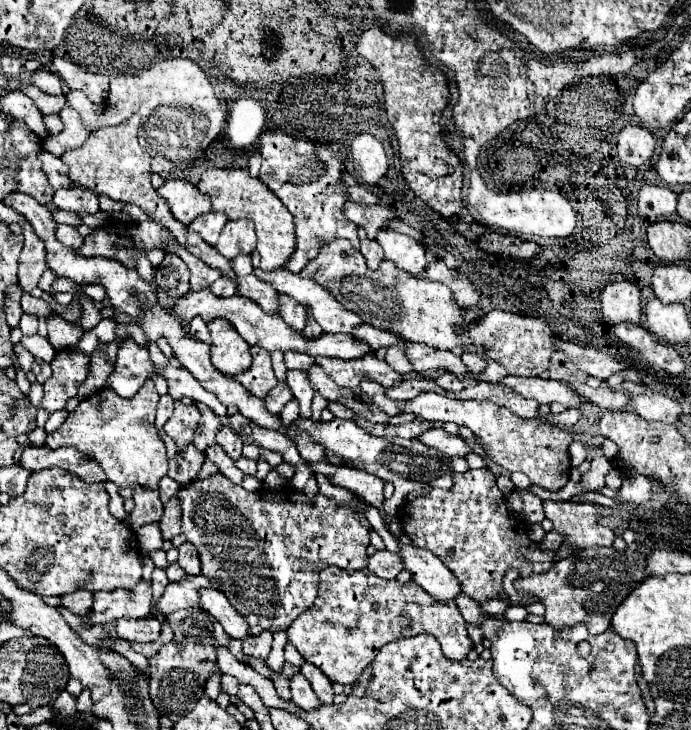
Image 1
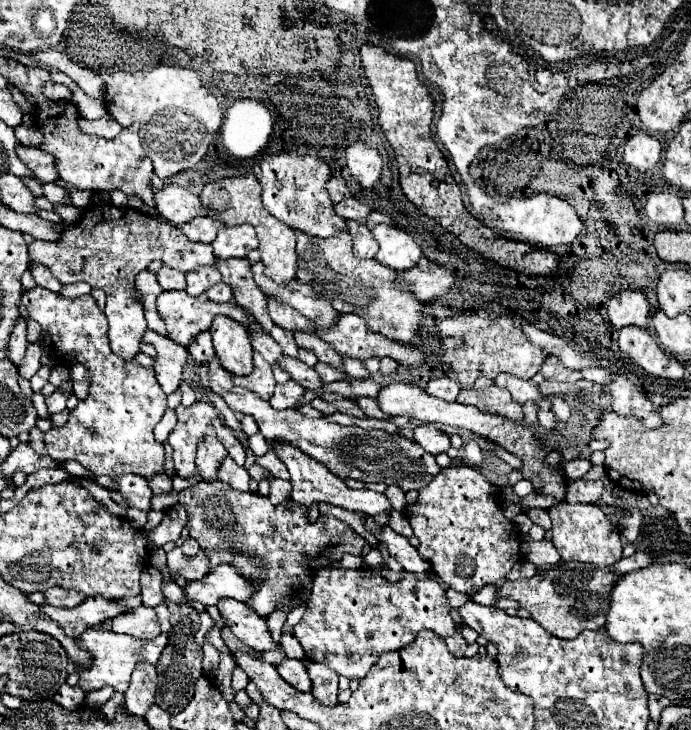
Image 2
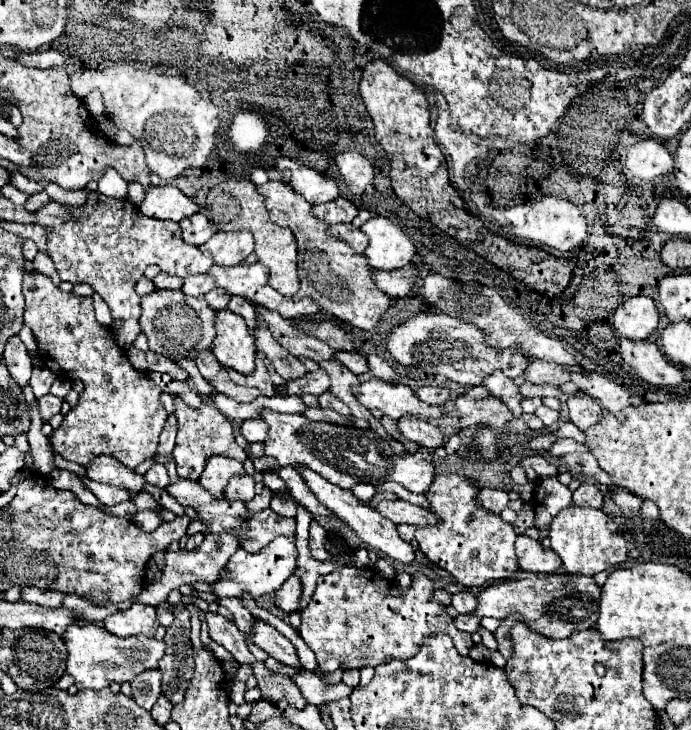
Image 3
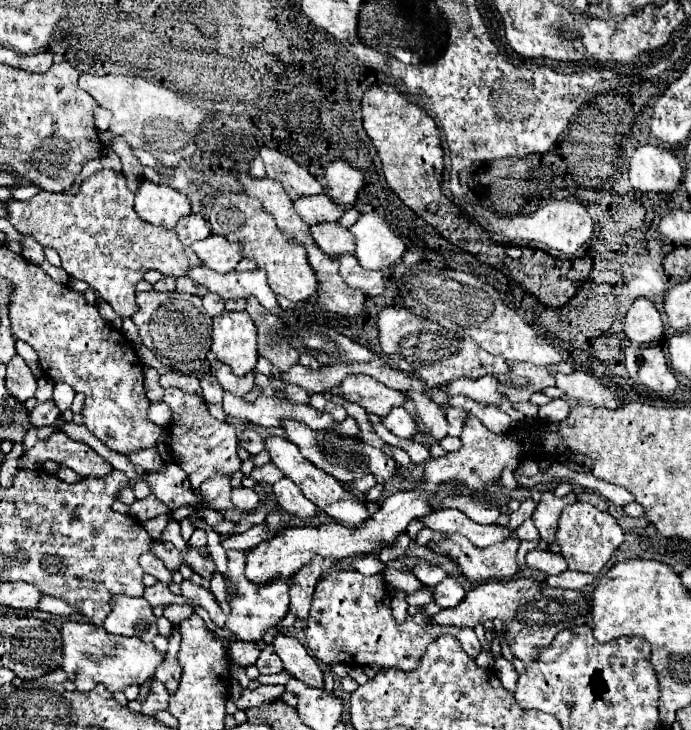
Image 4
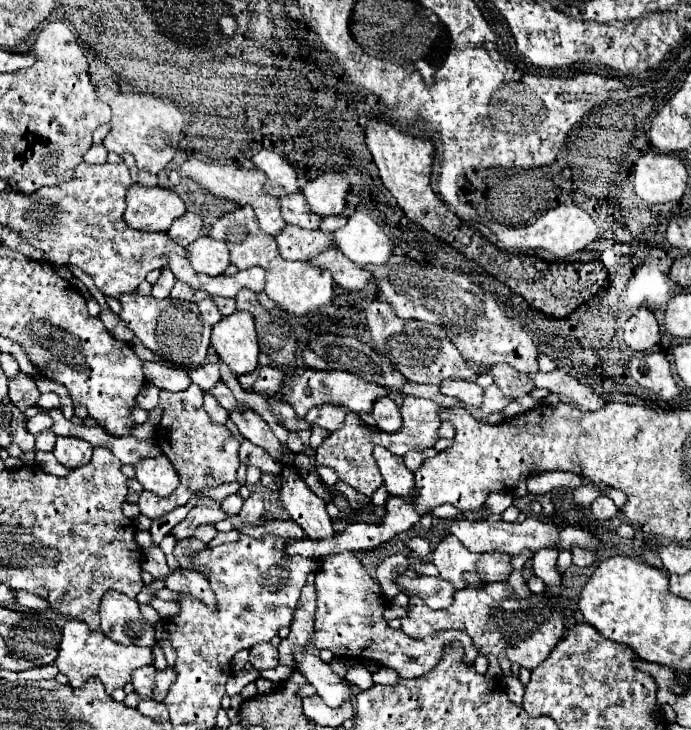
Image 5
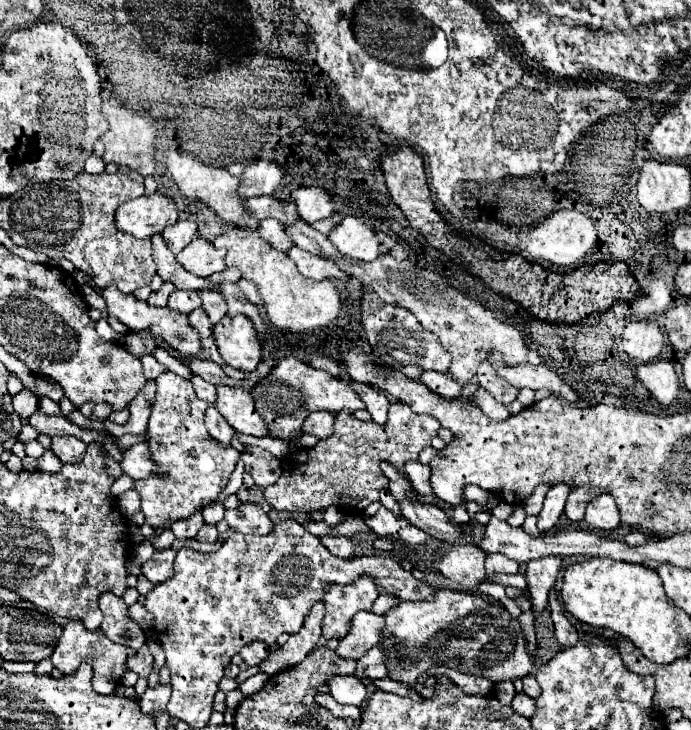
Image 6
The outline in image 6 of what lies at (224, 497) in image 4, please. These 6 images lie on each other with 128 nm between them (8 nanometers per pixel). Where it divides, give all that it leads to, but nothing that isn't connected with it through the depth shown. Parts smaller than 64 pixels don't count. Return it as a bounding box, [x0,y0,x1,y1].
[170,512,204,540]

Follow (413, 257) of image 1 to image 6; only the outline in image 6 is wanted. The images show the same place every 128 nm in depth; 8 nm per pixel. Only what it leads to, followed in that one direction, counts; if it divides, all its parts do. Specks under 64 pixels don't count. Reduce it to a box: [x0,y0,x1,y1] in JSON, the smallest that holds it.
[330,216,380,262]

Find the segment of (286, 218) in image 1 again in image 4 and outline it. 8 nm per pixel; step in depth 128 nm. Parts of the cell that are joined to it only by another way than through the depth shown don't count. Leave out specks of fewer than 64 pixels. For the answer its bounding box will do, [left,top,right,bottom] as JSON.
[208,192,316,302]

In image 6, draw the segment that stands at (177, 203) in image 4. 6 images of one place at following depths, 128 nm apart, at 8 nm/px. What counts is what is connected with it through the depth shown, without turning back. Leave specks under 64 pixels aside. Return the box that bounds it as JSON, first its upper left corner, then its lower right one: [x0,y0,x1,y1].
[116,192,176,238]

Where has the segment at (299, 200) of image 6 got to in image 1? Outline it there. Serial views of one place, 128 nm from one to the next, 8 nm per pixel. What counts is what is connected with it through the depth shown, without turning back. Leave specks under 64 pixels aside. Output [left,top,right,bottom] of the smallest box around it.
[352,134,388,184]

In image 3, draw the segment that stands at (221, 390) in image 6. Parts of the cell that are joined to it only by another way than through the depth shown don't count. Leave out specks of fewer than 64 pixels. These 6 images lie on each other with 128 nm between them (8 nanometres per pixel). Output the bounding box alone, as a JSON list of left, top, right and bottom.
[294,466,414,564]

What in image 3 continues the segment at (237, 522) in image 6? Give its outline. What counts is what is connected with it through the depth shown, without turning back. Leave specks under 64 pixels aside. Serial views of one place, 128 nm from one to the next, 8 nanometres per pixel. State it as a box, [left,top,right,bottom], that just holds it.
[224,474,254,502]

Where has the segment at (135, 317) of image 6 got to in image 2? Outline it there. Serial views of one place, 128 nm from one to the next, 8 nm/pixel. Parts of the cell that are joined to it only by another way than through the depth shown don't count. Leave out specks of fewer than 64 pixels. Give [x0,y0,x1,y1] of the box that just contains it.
[156,290,250,346]

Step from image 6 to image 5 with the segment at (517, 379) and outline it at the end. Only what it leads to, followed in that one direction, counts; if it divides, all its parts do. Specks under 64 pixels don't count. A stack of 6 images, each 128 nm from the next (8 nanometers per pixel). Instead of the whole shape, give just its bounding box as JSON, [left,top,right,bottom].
[530,370,606,410]

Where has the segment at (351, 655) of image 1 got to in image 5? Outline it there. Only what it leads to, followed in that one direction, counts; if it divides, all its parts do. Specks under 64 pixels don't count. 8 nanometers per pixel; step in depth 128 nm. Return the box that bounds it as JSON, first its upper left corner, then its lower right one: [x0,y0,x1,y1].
[312,552,478,678]

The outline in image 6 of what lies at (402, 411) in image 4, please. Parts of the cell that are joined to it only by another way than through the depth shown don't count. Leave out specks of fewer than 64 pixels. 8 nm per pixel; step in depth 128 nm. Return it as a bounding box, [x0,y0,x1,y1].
[352,382,390,424]

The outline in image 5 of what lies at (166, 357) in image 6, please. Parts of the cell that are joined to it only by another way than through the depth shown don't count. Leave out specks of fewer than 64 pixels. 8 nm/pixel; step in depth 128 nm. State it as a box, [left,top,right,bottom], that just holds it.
[190,364,220,392]

